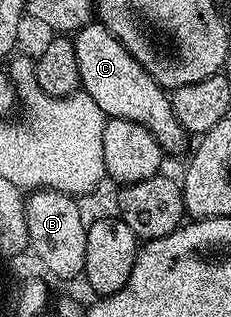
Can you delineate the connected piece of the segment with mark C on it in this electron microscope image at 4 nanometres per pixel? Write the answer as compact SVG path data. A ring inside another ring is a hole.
M93 20L81 30L75 31L74 41L83 93L92 97L94 104L102 108L105 116L142 124L165 152L183 148L186 131L180 127L169 91L148 75L146 68L142 68L142 64L138 64L138 60L126 52L124 45L99 20Z

